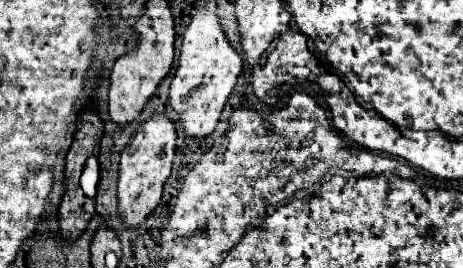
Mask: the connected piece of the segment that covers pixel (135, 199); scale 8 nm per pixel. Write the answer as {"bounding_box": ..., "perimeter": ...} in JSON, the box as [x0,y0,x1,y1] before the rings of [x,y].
{"bounding_box":[118,116,176,230],"perimeter":[[[152,116],[142,124],[140,134],[126,146],[120,158],[120,178],[118,178],[118,216],[124,220],[126,228],[136,230],[146,216],[150,216],[162,198],[162,186],[170,176],[174,150],[176,150],[176,128],[166,116]]]}

